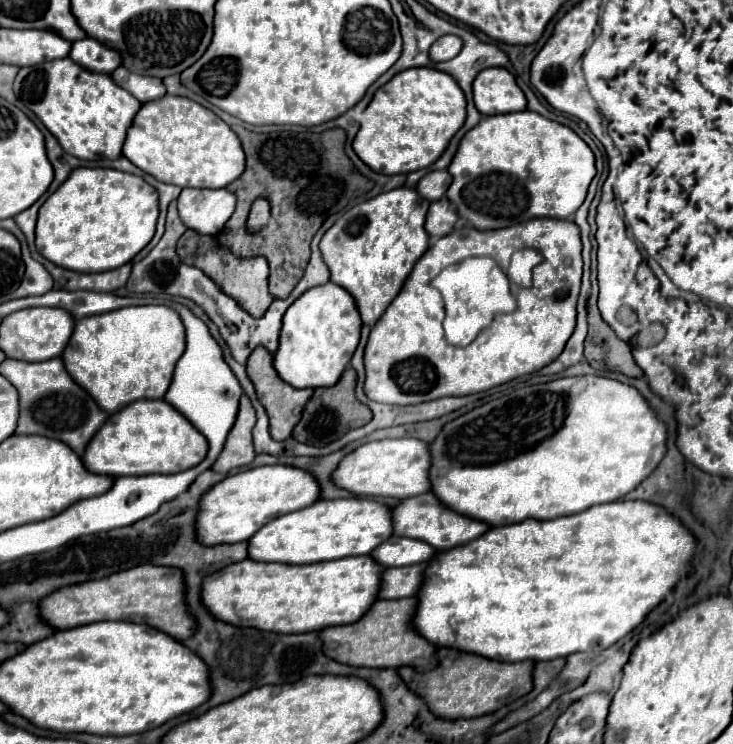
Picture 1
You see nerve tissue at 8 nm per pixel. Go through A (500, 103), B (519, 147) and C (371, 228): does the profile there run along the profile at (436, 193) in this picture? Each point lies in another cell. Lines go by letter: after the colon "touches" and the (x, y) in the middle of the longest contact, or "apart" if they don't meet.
A: apart
B: touches (450, 181)
C: touches (420, 195)

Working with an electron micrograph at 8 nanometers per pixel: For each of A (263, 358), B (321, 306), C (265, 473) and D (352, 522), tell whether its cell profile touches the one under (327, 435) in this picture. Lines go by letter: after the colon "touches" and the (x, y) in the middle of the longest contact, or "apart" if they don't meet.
A: touches (301, 413)
B: touches (333, 384)
C: apart
D: apart

